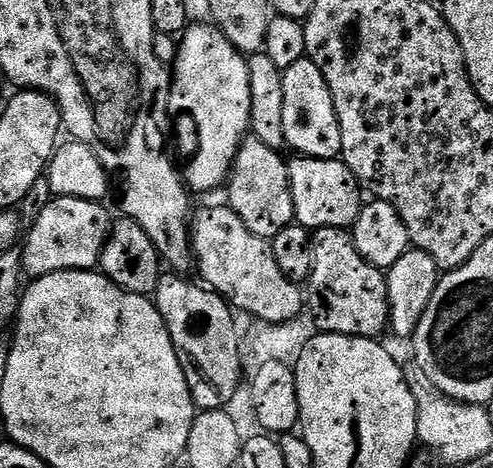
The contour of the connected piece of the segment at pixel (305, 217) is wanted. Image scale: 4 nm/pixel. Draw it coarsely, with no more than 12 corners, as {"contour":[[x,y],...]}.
{"contour":[[342,158],[288,162],[295,223],[355,226],[365,199]]}

